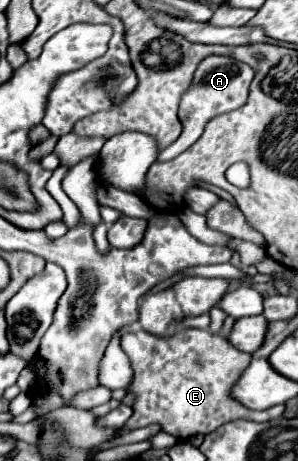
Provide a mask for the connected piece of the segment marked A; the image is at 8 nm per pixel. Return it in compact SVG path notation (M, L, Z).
M217 55L206 56L196 68L194 86L180 100L178 116L182 122L182 134L174 144L170 144L170 148L166 148L158 154L158 162L174 160L182 152L186 152L202 136L206 122L212 120L214 116L220 116L220 114L226 114L226 112L232 112L232 110L244 106L248 100L248 86L252 82L252 78L254 78L254 70L234 58Z

